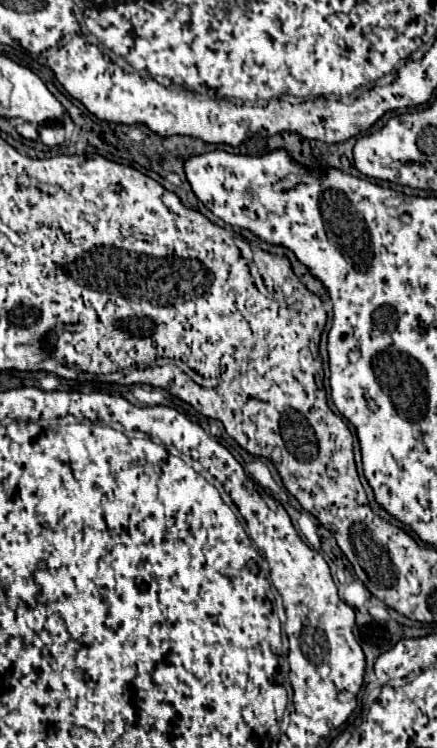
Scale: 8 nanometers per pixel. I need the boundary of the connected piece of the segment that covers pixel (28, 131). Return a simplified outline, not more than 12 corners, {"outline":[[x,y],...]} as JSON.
{"outline":[[31,123],[17,125],[17,133],[27,141],[37,141],[39,131]]}

